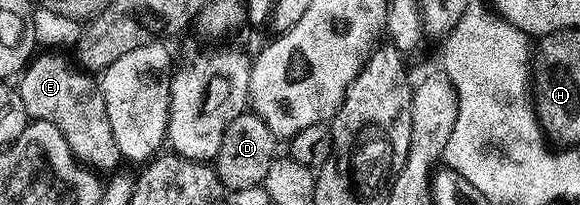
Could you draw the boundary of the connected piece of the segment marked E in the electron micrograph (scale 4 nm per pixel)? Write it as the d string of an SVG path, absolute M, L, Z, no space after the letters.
M58 51L39 52L17 78L16 88L27 118L55 125L64 139L68 139L74 158L83 165L95 171L114 169L120 162L120 154L116 139L112 139L112 125L108 123L99 82L91 74L75 68L72 61L70 66L69 59L60 54Z

